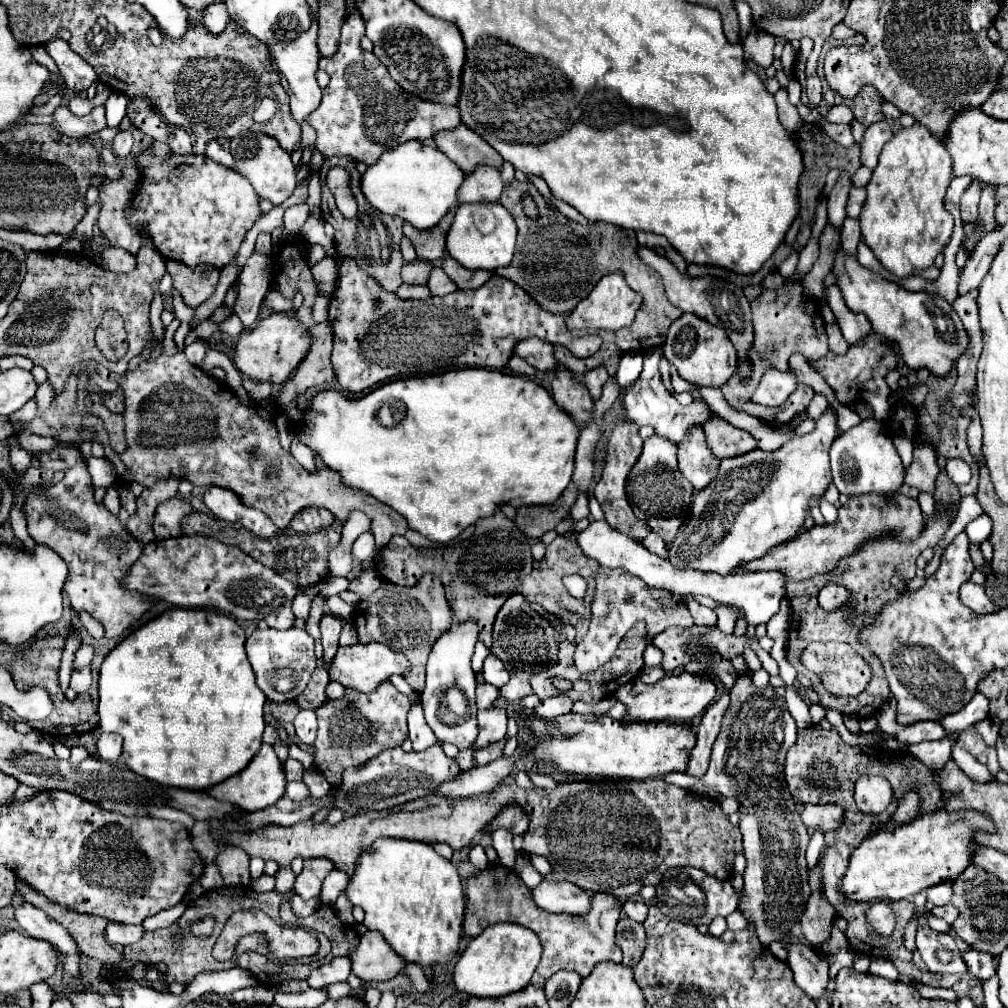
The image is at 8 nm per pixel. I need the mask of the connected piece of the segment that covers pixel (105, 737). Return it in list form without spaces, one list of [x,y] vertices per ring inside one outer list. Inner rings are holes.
[[[100,733],[100,739],[96,743],[98,753],[104,761],[118,761],[120,753],[122,753],[122,741],[120,735],[116,733]]]

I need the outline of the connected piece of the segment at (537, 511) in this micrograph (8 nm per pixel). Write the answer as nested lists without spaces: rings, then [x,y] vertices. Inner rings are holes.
[[[570,483],[564,495],[554,505],[540,505],[540,507],[522,507],[518,509],[516,525],[534,539],[540,539],[544,533],[554,531],[556,525],[570,513],[570,507],[576,499],[576,487]]]

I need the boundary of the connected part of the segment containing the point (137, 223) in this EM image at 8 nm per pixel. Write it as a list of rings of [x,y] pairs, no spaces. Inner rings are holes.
[[[142,153],[138,161],[144,165],[144,169],[142,169],[140,189],[128,213],[130,223],[134,227],[148,227],[154,247],[166,259],[176,259],[190,267],[206,263],[222,269],[224,265],[228,265],[238,255],[240,243],[244,241],[246,233],[262,215],[260,199],[256,197],[248,179],[202,155],[172,155],[166,161],[158,161],[148,153]]]

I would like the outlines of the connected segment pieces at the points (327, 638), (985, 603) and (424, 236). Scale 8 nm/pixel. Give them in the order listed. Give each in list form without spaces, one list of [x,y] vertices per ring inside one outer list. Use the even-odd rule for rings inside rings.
[[[324,615],[320,621],[320,631],[322,631],[322,645],[324,645],[324,663],[332,661],[338,649],[338,637],[342,631],[342,619],[336,615]]]
[[[966,581],[960,587],[960,601],[966,607],[970,607],[972,611],[976,611],[976,613],[994,613],[996,611],[994,603],[984,593],[984,587],[982,585],[976,585],[972,581]]]
[[[450,211],[436,227],[424,229],[424,231],[404,223],[404,235],[408,235],[412,239],[418,259],[436,263],[446,255],[446,231],[450,229],[452,219],[454,219],[454,213]]]

